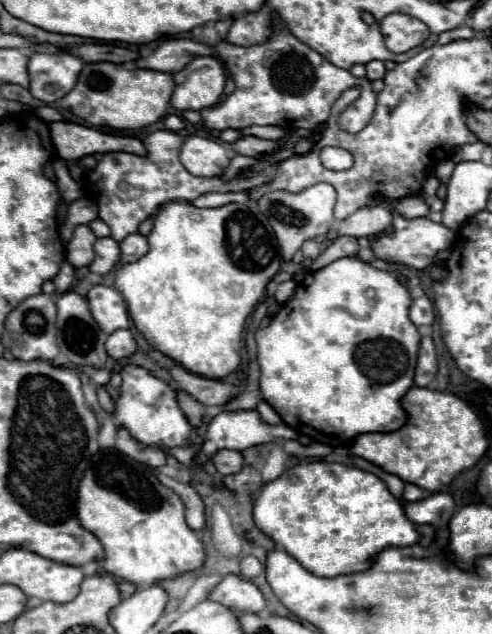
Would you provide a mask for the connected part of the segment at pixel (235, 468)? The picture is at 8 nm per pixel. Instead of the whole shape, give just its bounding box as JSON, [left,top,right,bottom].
[212,449,244,475]

